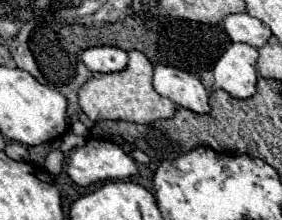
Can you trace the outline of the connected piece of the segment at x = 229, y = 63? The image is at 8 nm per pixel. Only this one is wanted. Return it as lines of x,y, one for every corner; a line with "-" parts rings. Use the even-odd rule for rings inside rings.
233,43
217,61
213,75
215,87
227,91
235,99
249,99
257,85
257,49
245,43

